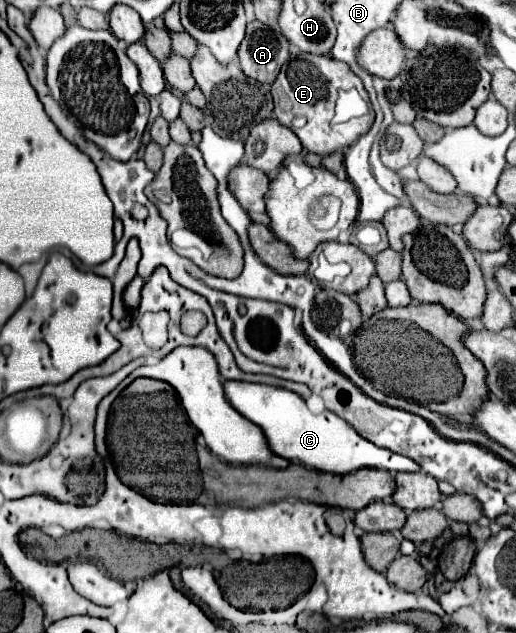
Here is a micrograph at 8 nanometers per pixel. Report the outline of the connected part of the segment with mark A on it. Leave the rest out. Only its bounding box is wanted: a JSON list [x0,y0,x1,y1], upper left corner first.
[237,21,289,83]

